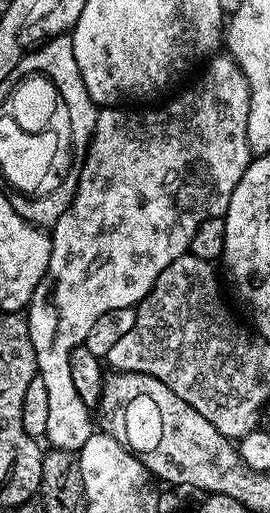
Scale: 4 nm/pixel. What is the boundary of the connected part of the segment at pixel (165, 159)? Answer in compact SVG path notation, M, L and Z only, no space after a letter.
M217 54L207 61L206 67L203 69L204 77L193 86L189 92L181 94L177 100L169 102L165 108L152 108L156 106L148 106L145 112L135 112L135 107L132 106L104 106L96 113L96 131L92 133L92 139L88 141L88 152L84 156L84 165L80 167L80 177L78 178L78 186L74 190L73 198L69 204L66 204L62 218L58 218L58 222L51 225L50 235L52 237L52 253L50 254L50 262L48 263L48 274L46 277L46 287L41 286L36 289L35 294L32 295L32 302L26 309L26 319L28 322L28 329L30 330L30 342L34 346L34 354L36 355L36 370L38 375L42 378L42 382L46 382L46 394L50 405L50 411L48 411L48 417L46 421L46 434L43 439L50 442L52 448L58 450L66 450L67 452L79 453L80 448L84 447L86 440L90 438L94 432L94 416L93 413L86 406L86 402L82 402L82 398L78 398L78 393L74 390L74 381L70 378L70 354L76 348L83 345L86 334L90 334L90 329L94 327L94 322L98 322L98 318L102 318L102 314L106 314L106 310L118 310L119 308L135 308L140 301L146 298L148 291L154 286L154 282L158 282L158 274L162 274L162 270L166 270L166 266L170 266L170 262L174 262L179 256L185 255L188 252L190 242L194 238L194 230L198 230L198 226L202 226L204 220L209 220L212 216L223 216L228 211L230 206L230 198L234 194L234 186L238 186L238 182L242 182L242 174L246 174L248 165L252 163L254 159L254 153L252 148L248 145L248 115L250 114L250 90L248 89L248 83L246 82L246 74L242 74L242 70L236 65L236 61L227 54Z

